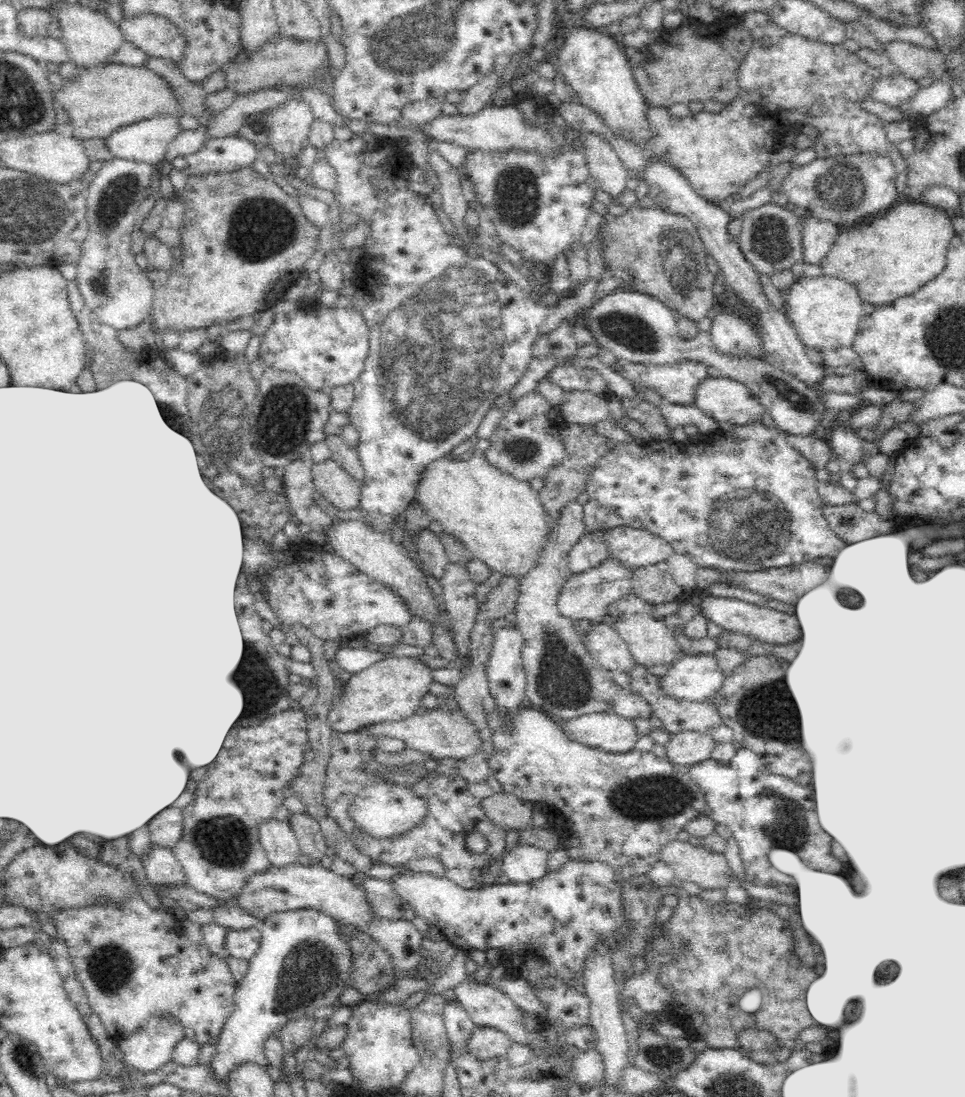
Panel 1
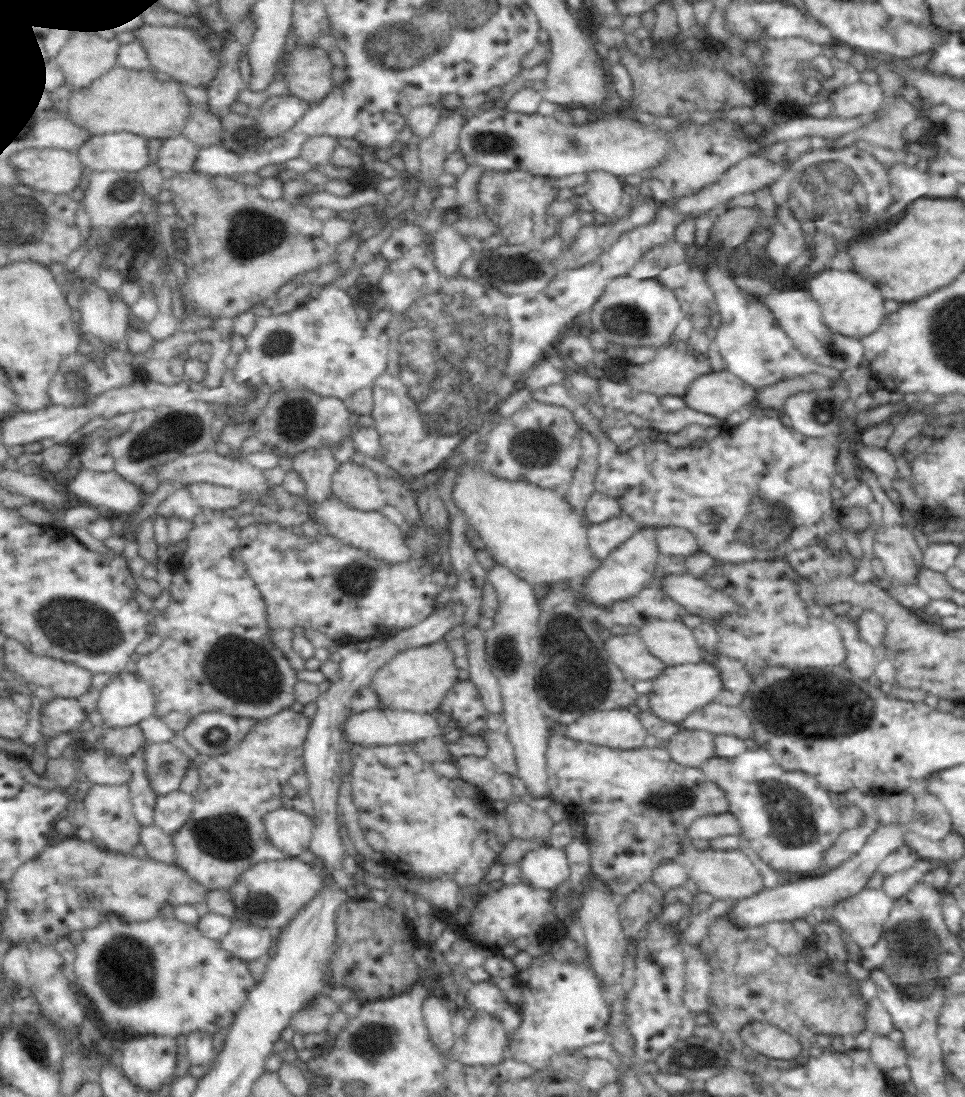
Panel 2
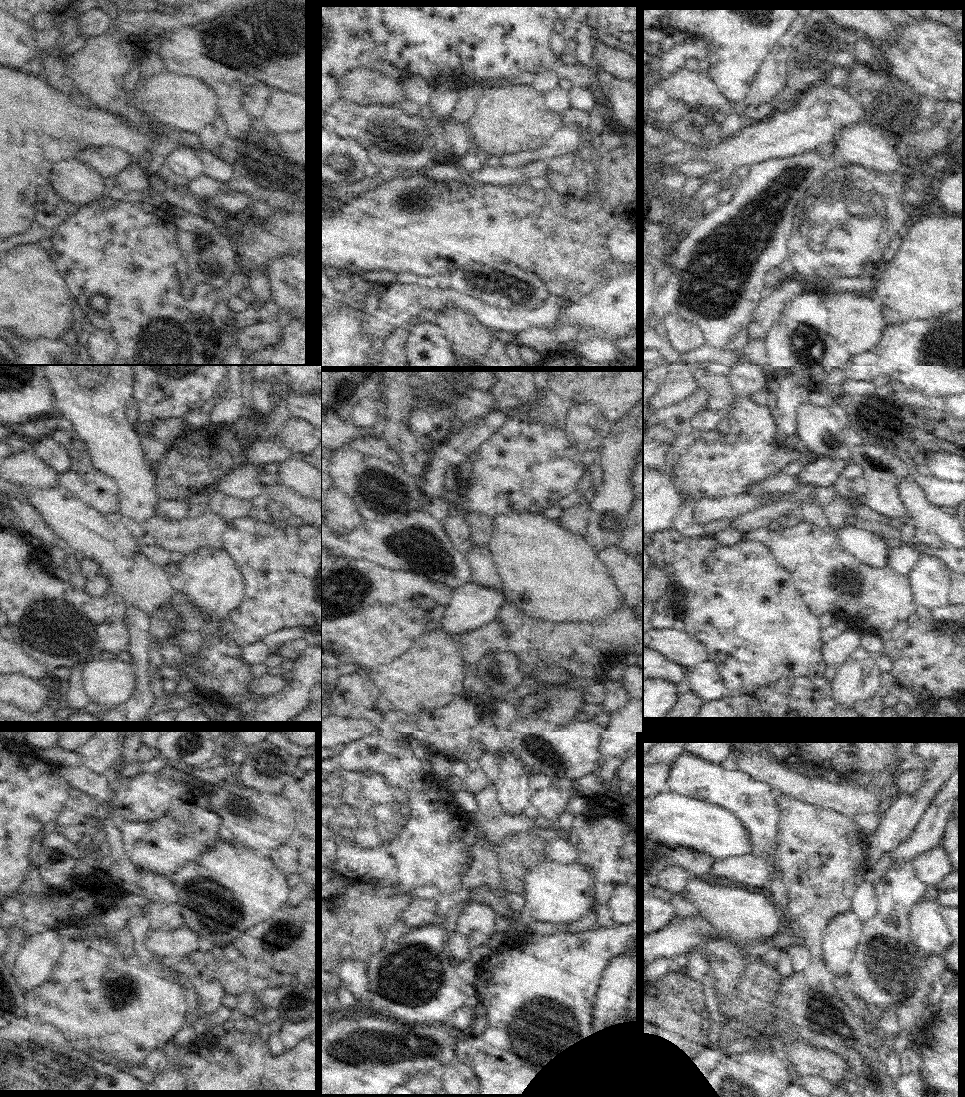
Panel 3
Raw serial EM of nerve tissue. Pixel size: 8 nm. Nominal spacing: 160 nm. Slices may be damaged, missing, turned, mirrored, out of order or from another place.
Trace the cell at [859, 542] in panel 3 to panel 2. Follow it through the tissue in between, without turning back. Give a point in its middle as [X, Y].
[934, 583]

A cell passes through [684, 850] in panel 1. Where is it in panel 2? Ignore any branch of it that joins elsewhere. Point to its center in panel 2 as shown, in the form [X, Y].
[730, 876]

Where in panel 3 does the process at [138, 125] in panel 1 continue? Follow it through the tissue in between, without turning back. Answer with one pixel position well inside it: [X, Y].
[108, 161]

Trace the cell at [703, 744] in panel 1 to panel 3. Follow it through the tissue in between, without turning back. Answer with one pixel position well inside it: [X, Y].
[650, 780]

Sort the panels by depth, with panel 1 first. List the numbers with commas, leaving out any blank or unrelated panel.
1, 2, 3

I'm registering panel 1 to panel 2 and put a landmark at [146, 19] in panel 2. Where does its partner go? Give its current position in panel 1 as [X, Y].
[159, 15]

